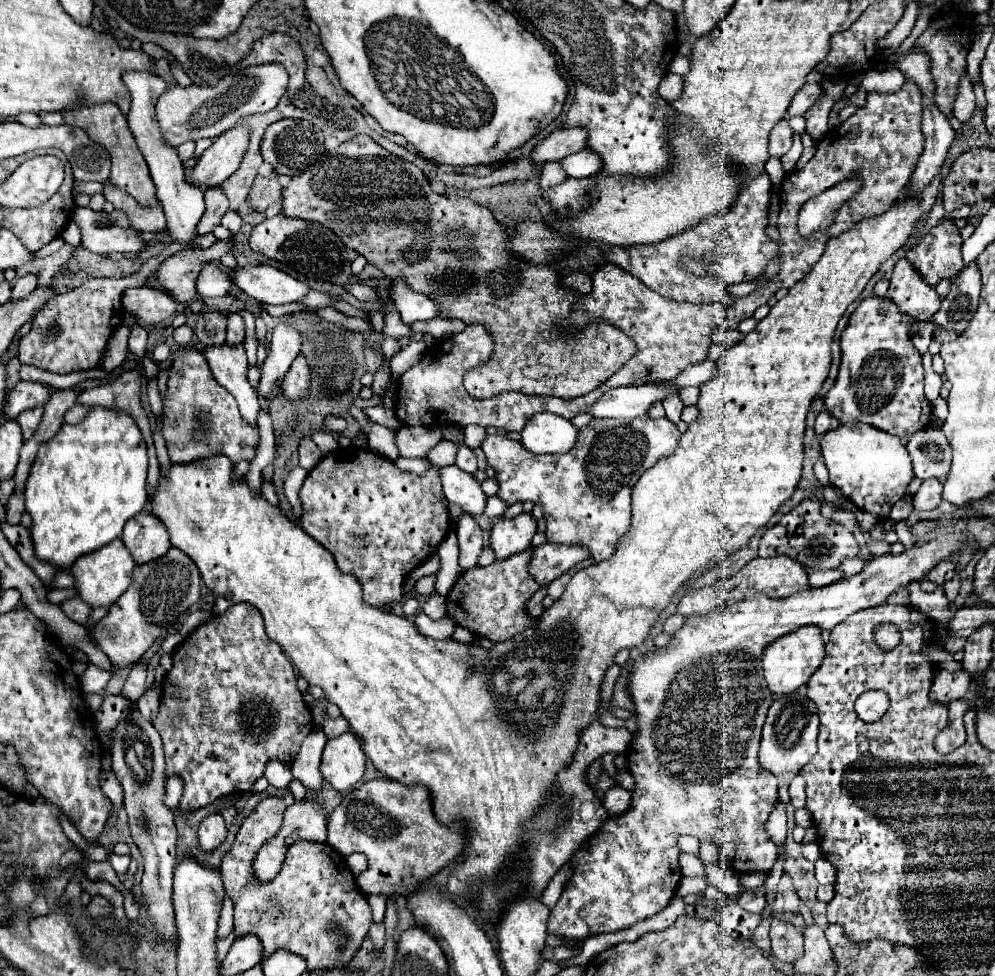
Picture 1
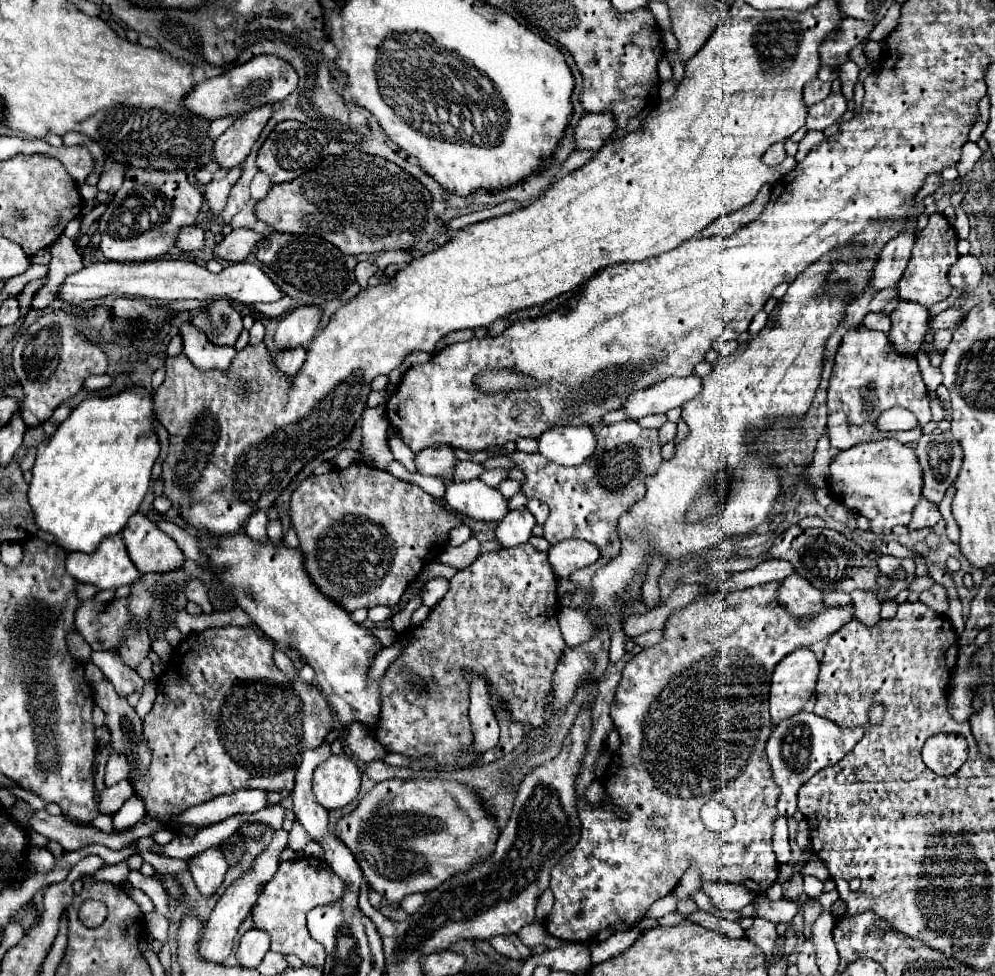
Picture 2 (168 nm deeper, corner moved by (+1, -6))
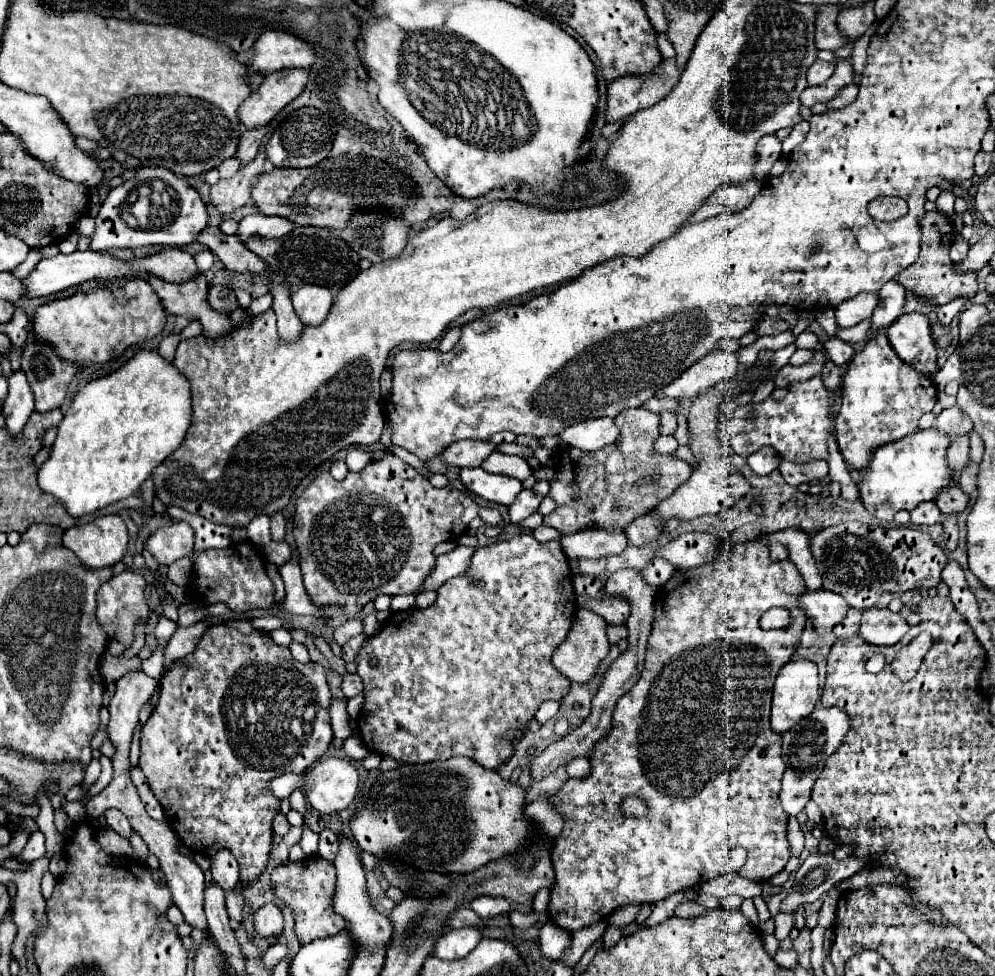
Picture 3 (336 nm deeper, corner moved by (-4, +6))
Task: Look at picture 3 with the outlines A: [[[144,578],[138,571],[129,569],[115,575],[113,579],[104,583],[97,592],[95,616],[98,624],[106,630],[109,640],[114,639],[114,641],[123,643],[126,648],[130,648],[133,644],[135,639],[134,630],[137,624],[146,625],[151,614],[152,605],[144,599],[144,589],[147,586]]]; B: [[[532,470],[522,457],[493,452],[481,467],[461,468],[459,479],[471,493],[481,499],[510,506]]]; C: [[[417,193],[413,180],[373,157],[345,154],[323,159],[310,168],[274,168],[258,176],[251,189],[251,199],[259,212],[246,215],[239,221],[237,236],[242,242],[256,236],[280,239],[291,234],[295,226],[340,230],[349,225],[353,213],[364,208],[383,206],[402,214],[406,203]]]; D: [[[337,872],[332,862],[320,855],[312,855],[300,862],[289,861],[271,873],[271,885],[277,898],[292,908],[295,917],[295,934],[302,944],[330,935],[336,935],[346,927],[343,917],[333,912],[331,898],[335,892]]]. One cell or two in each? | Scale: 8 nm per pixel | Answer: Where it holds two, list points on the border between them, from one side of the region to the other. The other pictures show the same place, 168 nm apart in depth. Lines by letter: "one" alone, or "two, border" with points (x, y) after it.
A: one
B: two, border (480, 467), (489, 472), (513, 476), (521, 482)
C: two, border (258, 212), (283, 216), (295, 225)
D: one

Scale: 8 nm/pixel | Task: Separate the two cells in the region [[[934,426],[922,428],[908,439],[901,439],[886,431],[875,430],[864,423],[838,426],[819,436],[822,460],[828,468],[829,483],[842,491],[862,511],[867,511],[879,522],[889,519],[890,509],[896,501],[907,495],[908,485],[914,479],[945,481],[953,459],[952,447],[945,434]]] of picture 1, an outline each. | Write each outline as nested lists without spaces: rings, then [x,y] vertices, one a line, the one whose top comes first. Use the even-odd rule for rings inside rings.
[[[860,423],[838,426],[819,436],[819,443],[830,485],[838,487],[847,501],[854,503],[857,509],[871,513],[879,522],[889,519],[890,509],[907,495],[908,485],[915,476],[906,439]]]
[[[934,426],[922,428],[906,439],[907,450],[912,460],[915,477],[945,481],[953,459],[952,447],[945,434]]]

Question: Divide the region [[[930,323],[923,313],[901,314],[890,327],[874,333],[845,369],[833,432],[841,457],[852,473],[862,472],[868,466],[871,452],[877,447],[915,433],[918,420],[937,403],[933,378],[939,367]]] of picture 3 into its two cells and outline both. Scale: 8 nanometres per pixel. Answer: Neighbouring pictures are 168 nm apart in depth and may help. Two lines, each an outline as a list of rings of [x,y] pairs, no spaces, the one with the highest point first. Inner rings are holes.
[[[903,313],[885,329],[885,333],[901,361],[912,365],[918,373],[934,378],[939,367],[936,365],[937,347],[930,333],[930,323],[923,313]]]
[[[885,330],[874,333],[865,346],[858,349],[845,369],[841,380],[841,402],[836,411],[833,432],[845,463],[852,473],[862,472],[870,463],[871,452],[877,447],[899,441],[918,430],[918,420],[931,412],[937,403],[937,388],[933,378],[918,373],[912,365],[901,361],[892,349]]]

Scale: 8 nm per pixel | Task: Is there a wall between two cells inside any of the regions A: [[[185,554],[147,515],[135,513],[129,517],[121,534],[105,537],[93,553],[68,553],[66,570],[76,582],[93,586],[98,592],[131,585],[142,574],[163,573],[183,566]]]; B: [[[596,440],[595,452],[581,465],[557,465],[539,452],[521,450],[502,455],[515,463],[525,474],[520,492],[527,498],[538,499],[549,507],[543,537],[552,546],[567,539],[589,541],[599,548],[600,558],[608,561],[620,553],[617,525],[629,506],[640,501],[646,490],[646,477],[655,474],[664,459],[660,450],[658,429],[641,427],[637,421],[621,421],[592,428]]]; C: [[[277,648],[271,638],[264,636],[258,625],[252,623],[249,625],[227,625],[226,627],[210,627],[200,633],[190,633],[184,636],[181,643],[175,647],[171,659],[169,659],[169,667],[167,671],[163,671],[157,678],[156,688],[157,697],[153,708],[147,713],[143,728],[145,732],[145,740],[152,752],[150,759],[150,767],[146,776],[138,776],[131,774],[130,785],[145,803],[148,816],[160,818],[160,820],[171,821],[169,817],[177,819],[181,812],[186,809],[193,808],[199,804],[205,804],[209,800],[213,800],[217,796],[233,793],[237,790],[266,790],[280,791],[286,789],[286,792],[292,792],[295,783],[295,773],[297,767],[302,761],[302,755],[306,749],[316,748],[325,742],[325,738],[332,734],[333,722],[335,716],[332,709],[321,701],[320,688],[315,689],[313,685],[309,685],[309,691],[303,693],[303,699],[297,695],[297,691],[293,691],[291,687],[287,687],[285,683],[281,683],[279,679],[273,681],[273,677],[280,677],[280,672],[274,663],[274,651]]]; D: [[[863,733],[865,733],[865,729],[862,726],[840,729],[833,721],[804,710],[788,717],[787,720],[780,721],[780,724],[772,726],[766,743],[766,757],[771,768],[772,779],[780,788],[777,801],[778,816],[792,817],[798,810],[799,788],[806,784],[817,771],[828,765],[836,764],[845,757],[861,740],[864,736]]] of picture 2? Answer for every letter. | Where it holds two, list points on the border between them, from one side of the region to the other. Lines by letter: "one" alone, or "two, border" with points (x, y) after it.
A: two, border (121, 534), (130, 561), (142, 573)
B: one
C: one
D: one

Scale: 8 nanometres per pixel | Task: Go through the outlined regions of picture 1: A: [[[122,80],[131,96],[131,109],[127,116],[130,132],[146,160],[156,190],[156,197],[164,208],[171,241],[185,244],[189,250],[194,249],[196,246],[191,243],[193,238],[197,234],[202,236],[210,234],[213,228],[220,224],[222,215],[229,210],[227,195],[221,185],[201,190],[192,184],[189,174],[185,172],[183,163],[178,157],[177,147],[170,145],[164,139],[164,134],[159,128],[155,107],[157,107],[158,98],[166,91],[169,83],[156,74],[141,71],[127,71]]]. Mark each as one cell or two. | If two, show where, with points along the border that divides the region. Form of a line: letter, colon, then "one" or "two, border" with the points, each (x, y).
A: two, border (203, 190), (204, 210), (195, 225), (197, 233)

